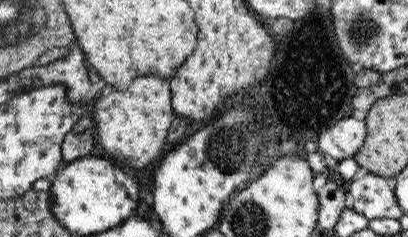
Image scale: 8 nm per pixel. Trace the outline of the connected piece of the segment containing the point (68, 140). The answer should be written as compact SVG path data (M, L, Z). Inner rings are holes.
M81 118L71 133L64 138L63 152L64 162L72 162L79 158L84 158L95 153L93 147L98 147L98 141L93 133L96 128L93 127L93 121L89 118Z

